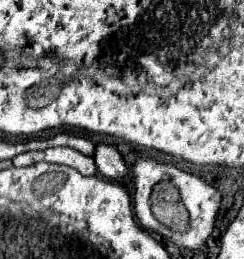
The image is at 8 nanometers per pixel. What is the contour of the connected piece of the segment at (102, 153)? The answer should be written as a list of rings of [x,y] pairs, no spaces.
[[[98,144],[96,150],[94,150],[94,162],[96,162],[96,168],[102,176],[106,178],[120,178],[128,172],[122,156],[112,148],[112,146],[106,146],[106,144]]]

